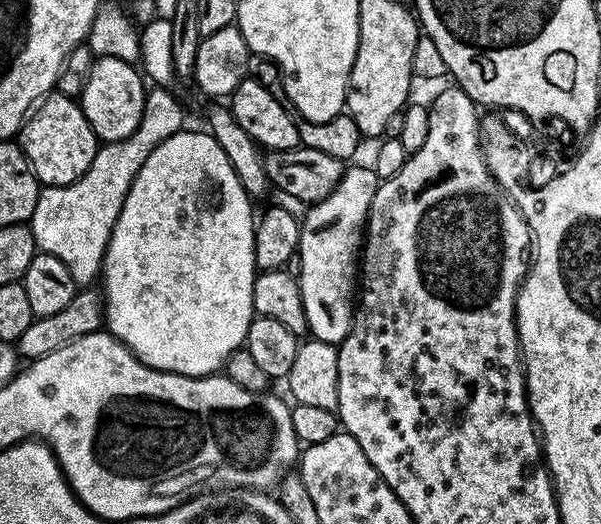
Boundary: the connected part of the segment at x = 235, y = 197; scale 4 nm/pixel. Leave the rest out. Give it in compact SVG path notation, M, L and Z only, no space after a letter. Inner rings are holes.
M189 129L178 131L149 153L148 159L136 173L135 181L124 199L123 208L120 209L120 215L116 218L115 227L111 229L100 274L100 283L102 281L100 291L104 296L105 330L119 339L145 367L191 377L205 377L221 372L226 366L227 359L245 344L250 323L256 318L252 305L252 289L256 274L254 262L256 213L254 215L253 209L250 208L252 199L246 194L240 178L236 175L236 169L229 163L220 145L211 134L202 131L189 131Z

